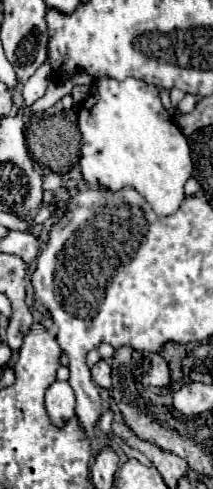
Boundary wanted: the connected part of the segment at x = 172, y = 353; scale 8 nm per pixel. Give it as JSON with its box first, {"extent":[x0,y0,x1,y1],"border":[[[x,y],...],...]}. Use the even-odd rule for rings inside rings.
{"extent":[160,344,186,380],"border":[[[166,344],[160,352],[162,352],[162,356],[168,360],[168,364],[172,368],[172,378],[180,380],[182,378],[182,372],[176,372],[176,370],[178,370],[178,366],[182,366],[180,364],[182,362],[182,352],[186,354],[186,348],[180,346],[180,344]]]}

